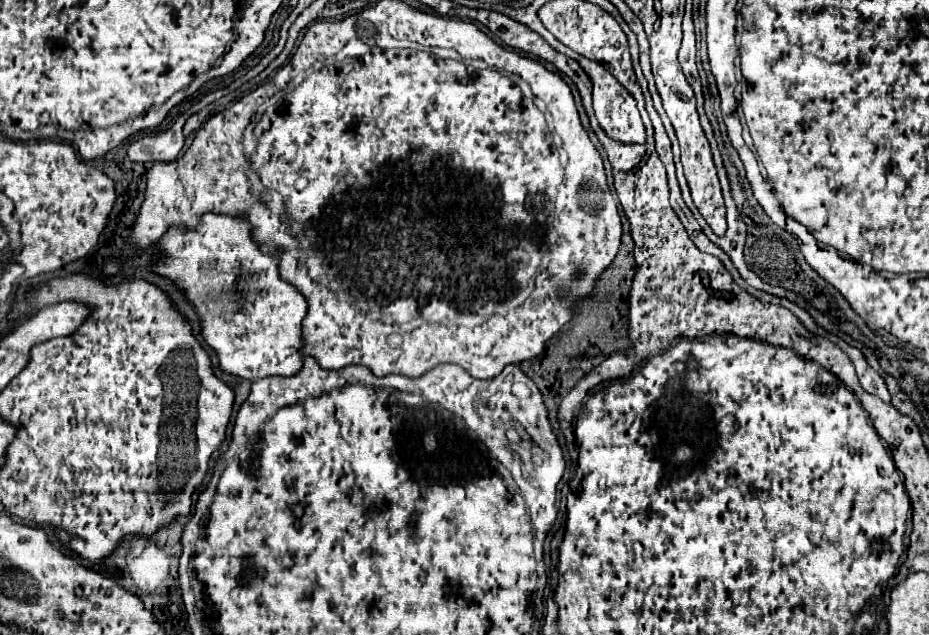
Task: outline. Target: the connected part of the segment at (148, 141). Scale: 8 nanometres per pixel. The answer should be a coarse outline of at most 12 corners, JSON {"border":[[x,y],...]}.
{"border":[[184,117],[140,137],[128,149],[136,163],[174,161],[184,147]]}

